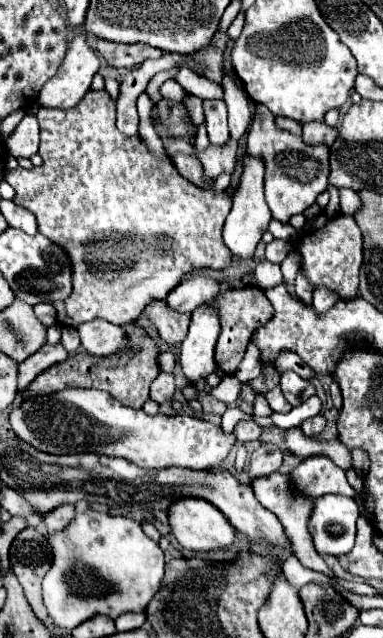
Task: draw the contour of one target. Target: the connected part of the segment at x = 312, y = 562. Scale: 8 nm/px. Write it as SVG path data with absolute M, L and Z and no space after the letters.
M272 473L272 475L266 475L264 479L254 479L254 481L252 481L252 489L254 489L256 499L258 499L268 511L272 511L272 513L280 519L280 523L282 523L282 527L284 527L288 539L292 541L294 555L298 557L298 561L300 561L304 567L312 569L312 571L318 571L318 573L324 573L324 575L330 577L330 579L336 579L336 575L332 573L332 569L330 569L330 567L324 563L324 559L316 553L314 543L312 543L312 537L310 537L310 533L308 533L308 527L306 527L308 517L310 517L310 513L312 513L312 501L308 501L308 499L304 499L304 497L300 497L300 495L292 495L292 493L288 491L288 475Z

